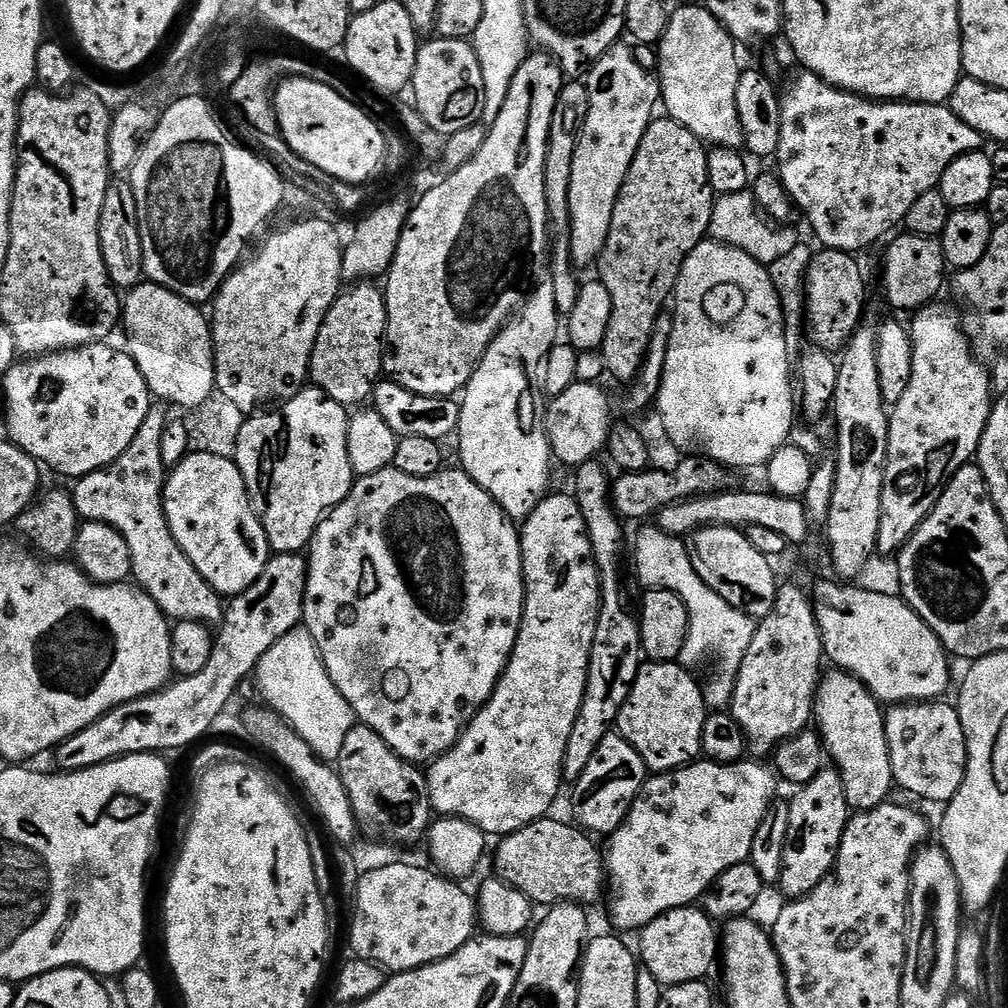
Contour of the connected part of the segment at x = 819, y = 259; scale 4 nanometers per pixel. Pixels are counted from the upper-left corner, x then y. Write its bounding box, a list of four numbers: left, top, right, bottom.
[804,248,864,353]

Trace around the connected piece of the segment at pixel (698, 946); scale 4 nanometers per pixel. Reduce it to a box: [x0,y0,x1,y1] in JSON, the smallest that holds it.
[638,906,718,986]

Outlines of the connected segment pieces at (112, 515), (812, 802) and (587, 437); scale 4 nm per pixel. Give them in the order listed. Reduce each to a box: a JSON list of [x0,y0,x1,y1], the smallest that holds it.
[[71,406,225,626],[778,766,850,900],[543,383,614,466]]

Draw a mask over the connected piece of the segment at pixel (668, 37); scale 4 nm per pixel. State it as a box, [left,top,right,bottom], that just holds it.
[656,6,745,151]

